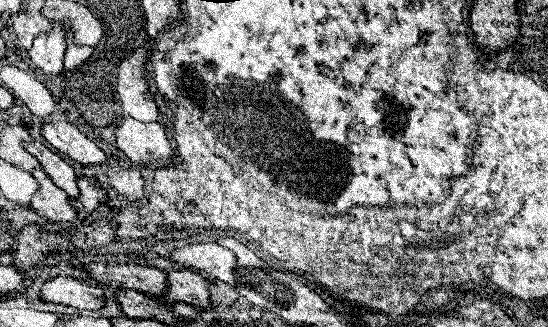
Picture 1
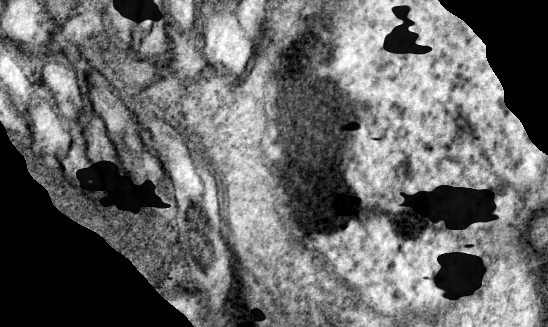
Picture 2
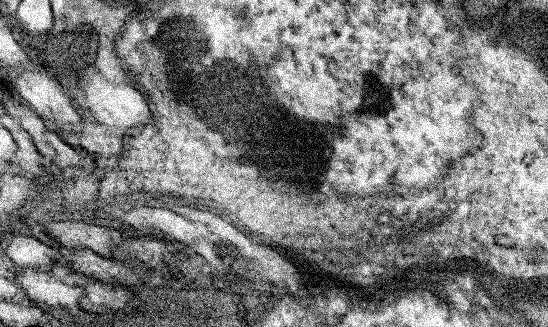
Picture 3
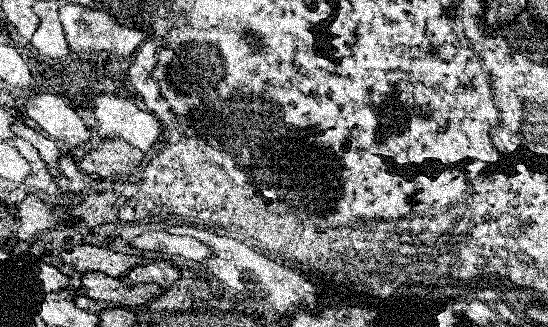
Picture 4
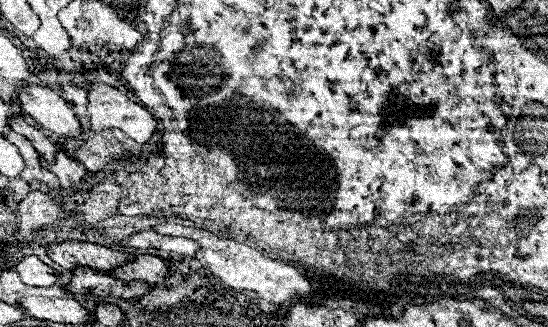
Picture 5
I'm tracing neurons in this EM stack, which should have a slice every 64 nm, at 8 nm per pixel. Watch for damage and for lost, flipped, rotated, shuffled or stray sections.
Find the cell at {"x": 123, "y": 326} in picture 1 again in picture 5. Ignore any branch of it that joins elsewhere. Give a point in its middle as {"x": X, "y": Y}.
{"x": 107, "y": 318}

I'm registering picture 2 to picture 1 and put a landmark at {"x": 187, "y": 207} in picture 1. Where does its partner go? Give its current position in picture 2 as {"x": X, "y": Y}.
{"x": 207, "y": 127}

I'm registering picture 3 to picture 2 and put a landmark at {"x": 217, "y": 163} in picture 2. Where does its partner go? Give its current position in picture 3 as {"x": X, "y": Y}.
{"x": 201, "y": 199}

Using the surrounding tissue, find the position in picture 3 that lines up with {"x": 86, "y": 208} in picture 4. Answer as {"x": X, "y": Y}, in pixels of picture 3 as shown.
{"x": 67, "y": 179}

